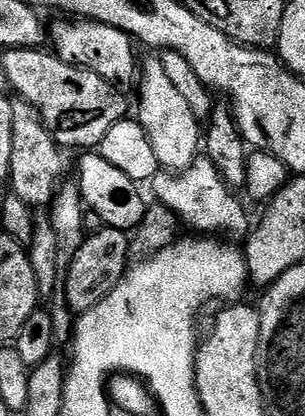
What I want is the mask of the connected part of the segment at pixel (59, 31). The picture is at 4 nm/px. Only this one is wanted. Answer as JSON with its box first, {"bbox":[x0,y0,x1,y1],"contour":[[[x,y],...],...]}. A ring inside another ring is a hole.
{"bbox":[47,17,139,92],"contour":[[[78,17],[69,21],[73,22],[57,22],[54,26],[48,27],[47,38],[57,57],[62,58],[67,64],[81,66],[103,76],[103,80],[122,91],[129,92],[132,86],[134,89],[139,78],[139,58],[137,62],[137,54],[133,51],[134,39],[130,38],[127,32],[111,28],[111,24],[94,22],[92,18]]]}

